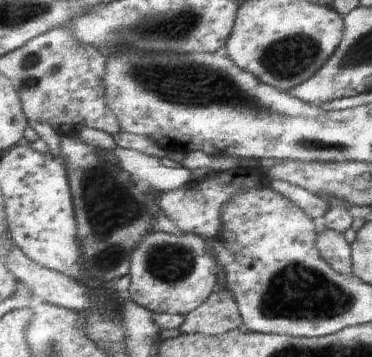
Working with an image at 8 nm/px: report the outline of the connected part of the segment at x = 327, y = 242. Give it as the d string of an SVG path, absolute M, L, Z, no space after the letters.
M329 229L318 233L317 249L330 268L334 268L344 276L351 276L351 248L346 242L344 234L338 234L336 230Z

